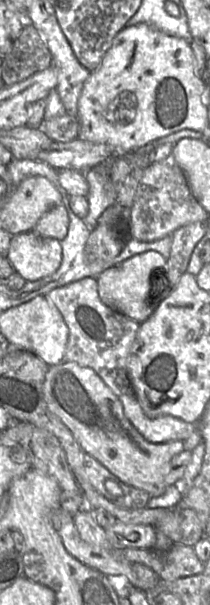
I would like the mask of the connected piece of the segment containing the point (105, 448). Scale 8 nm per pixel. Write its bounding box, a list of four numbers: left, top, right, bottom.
[43,360,184,497]

